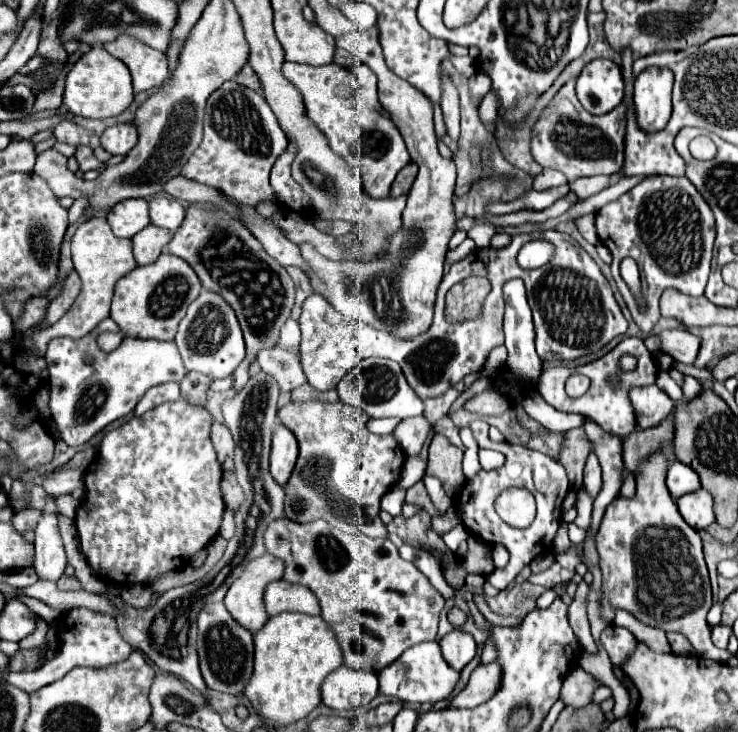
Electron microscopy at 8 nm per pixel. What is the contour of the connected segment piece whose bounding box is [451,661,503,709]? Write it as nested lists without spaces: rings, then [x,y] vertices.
[[[493,661],[489,665],[479,665],[467,683],[467,687],[453,697],[451,707],[477,707],[489,701],[495,695],[495,689],[499,689],[499,681],[503,677],[503,671],[499,669],[499,663]]]

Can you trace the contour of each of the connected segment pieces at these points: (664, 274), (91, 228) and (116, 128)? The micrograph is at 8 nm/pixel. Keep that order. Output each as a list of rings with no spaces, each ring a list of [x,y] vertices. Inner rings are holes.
[[[647,177],[617,201],[611,201],[597,211],[597,235],[613,255],[613,279],[631,311],[633,321],[643,333],[651,333],[659,321],[659,297],[665,289],[673,287],[691,297],[703,295],[713,257],[715,217],[707,201],[687,177]],[[625,257],[633,257],[643,271],[643,293],[651,301],[647,313],[637,311],[637,303],[619,275],[619,263]]]
[[[91,217],[91,219],[87,219],[85,223],[79,225],[79,229],[73,235],[73,241],[71,241],[71,253],[73,253],[75,271],[81,277],[81,293],[75,299],[75,303],[71,305],[71,309],[55,325],[45,327],[45,329],[31,327],[25,333],[21,333],[17,347],[21,351],[25,349],[33,357],[43,357],[47,343],[53,337],[81,339],[87,333],[91,333],[91,329],[95,329],[95,325],[99,325],[103,319],[109,317],[109,307],[111,307],[115,283],[123,275],[127,275],[129,271],[133,271],[137,267],[133,251],[131,251],[131,239],[115,237],[109,223],[103,217]]]
[[[123,123],[107,127],[101,135],[101,147],[105,147],[113,155],[127,155],[137,145],[137,129],[135,125]]]

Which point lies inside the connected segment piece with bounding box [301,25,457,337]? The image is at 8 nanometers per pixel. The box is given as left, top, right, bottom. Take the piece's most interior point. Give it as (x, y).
(379, 293)

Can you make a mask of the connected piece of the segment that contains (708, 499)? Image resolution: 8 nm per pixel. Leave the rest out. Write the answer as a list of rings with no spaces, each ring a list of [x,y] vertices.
[[[697,489],[693,493],[687,493],[679,497],[677,501],[679,513],[683,519],[697,531],[709,527],[715,521],[715,511],[713,511],[713,497],[707,489]]]

